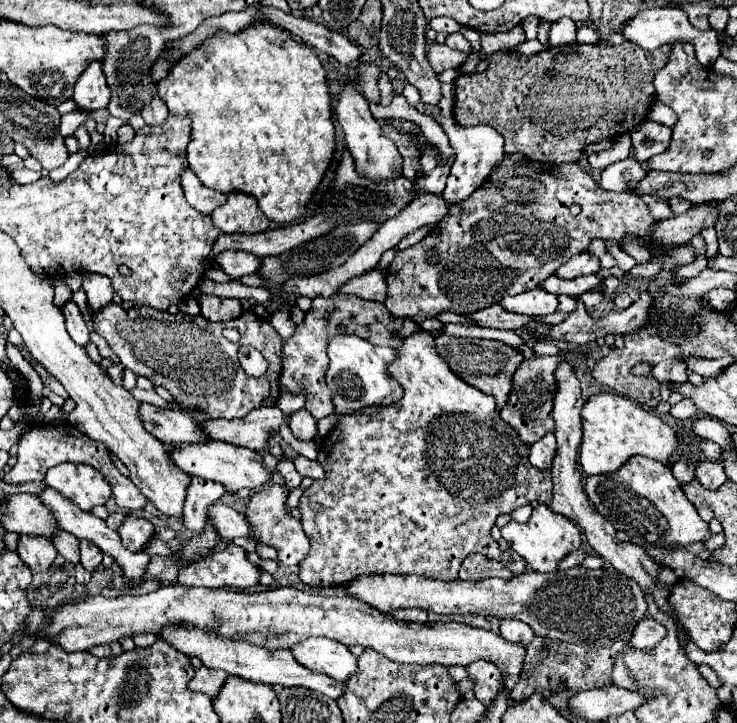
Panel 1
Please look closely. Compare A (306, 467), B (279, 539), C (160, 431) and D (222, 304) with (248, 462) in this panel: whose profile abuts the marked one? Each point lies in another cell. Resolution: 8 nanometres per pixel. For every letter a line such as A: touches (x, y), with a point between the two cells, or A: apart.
A: apart
B: touches (261, 486)
C: touches (191, 442)
D: apart

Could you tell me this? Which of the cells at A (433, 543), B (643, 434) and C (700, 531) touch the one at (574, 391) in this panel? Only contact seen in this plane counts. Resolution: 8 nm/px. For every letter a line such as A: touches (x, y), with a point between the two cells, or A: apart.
A: touches (552, 486)
B: touches (581, 437)
C: touches (596, 508)

